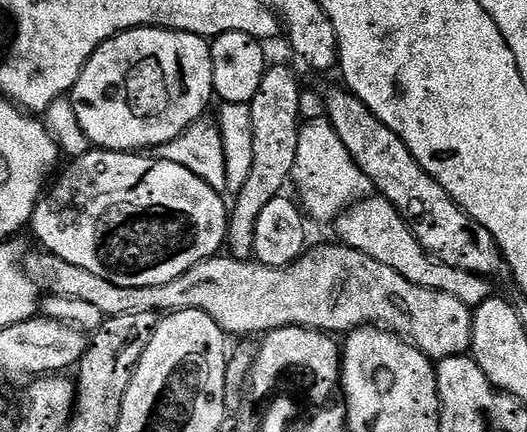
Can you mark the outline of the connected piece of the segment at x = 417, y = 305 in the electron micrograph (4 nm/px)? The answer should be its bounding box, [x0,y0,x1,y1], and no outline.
[24,242,473,362]

